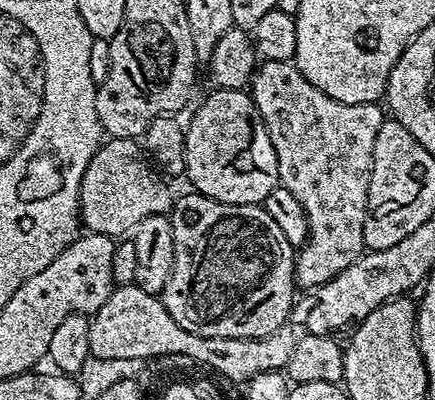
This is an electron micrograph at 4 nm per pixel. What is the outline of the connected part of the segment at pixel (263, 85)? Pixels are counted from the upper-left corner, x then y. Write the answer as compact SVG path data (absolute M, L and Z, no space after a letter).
M285 60L259 63L252 79L254 105L272 138L272 150L276 150L279 183L296 196L303 207L309 224L309 236L304 247L297 253L294 275L303 289L309 290L328 282L340 274L352 262L364 254L364 218L368 206L368 186L372 174L372 158L376 146L376 134L384 119L381 103L349 104L336 102L328 98L324 90L316 90L304 74L300 74L298 65Z

